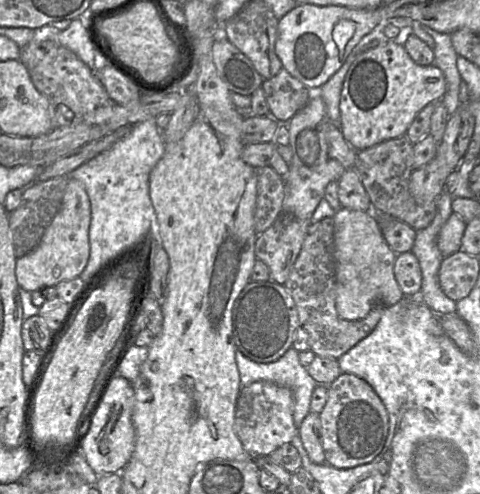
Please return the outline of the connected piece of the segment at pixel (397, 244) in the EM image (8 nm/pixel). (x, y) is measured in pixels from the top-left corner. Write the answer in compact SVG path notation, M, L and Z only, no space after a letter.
M377 213L376 220L389 247L398 255L410 252L416 237L416 230L403 221L385 213Z

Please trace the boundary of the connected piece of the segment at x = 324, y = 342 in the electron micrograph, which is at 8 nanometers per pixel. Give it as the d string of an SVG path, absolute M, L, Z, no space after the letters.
M324 218L308 226L302 248L291 267L284 287L295 301L298 312L298 325L291 347L298 352L311 351L316 356L339 359L373 331L387 308L376 305L361 320L350 321L339 318L335 307L336 270L333 218Z

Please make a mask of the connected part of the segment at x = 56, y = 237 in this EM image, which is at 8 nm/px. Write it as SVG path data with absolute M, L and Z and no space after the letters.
M70 178L61 206L46 228L40 242L29 253L16 259L15 274L20 288L33 292L79 277L90 255L89 227L91 204L81 181Z

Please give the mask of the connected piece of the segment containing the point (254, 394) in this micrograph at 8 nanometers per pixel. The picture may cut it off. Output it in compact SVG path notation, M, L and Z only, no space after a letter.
M266 381L241 387L236 402L234 430L243 448L253 457L268 456L298 435L293 420L294 400L290 389Z

